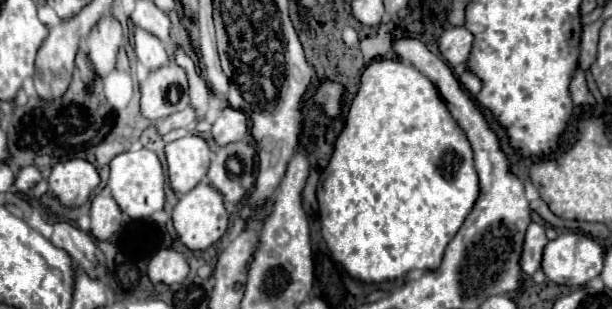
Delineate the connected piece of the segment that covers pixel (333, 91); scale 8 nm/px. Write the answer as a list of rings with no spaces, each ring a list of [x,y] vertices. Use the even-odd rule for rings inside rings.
[[[323,81],[313,99],[319,103],[319,107],[325,115],[337,117],[341,111],[341,95],[343,95],[343,87],[339,83]]]

